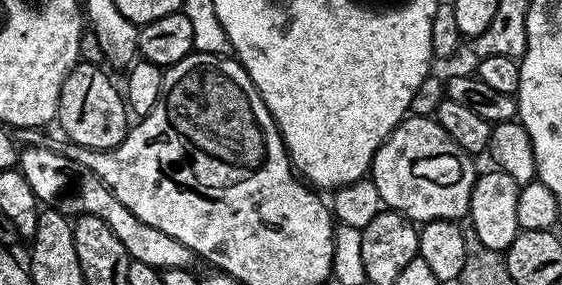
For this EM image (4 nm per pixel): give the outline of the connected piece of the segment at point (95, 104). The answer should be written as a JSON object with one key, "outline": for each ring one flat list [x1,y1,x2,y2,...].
{"outline":[[77,62,63,81,55,123,61,126,62,133,71,142,78,143,78,148,86,151,112,151,125,140,131,126,131,115,112,77,103,68,85,62]]}

